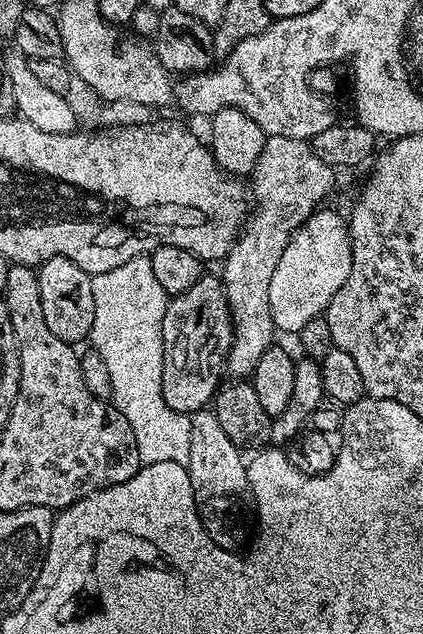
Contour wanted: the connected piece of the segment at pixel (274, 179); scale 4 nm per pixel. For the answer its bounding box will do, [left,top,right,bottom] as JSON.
[222,136,337,377]

